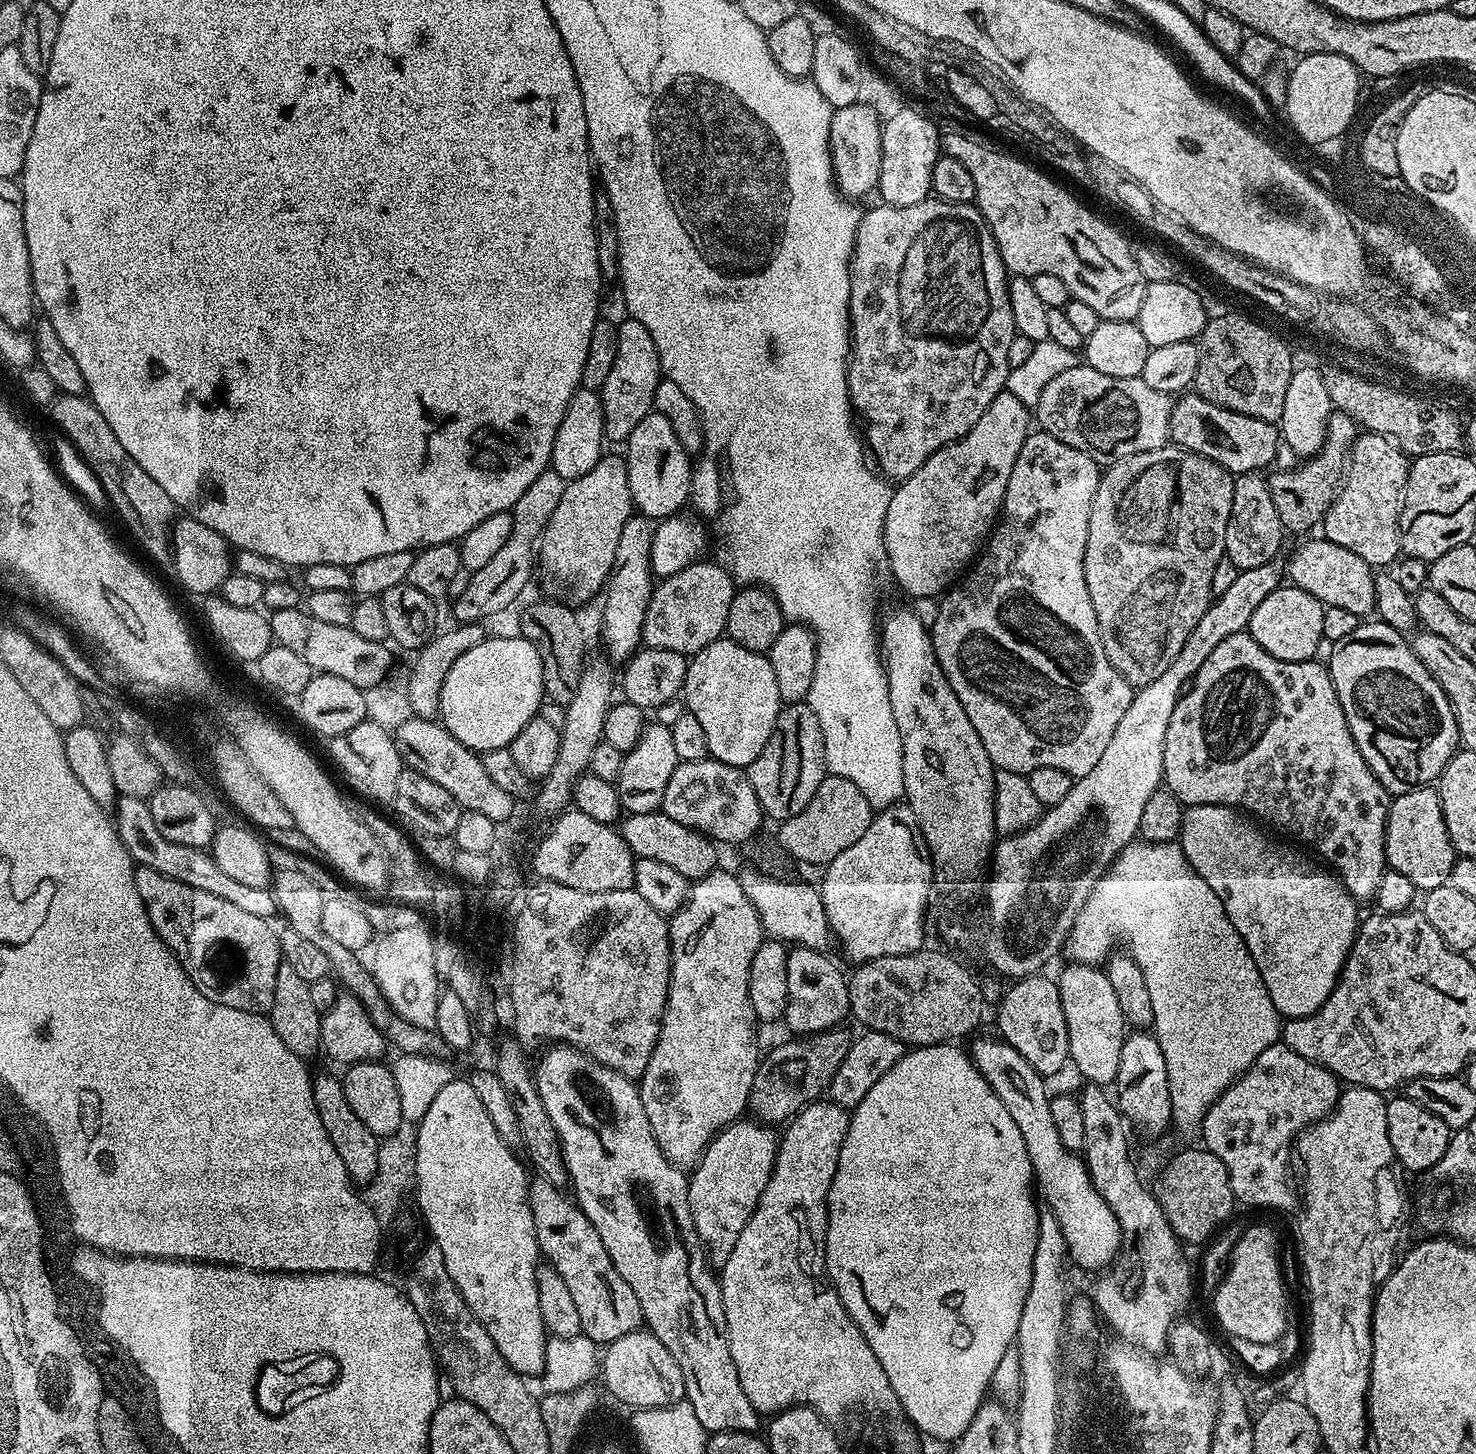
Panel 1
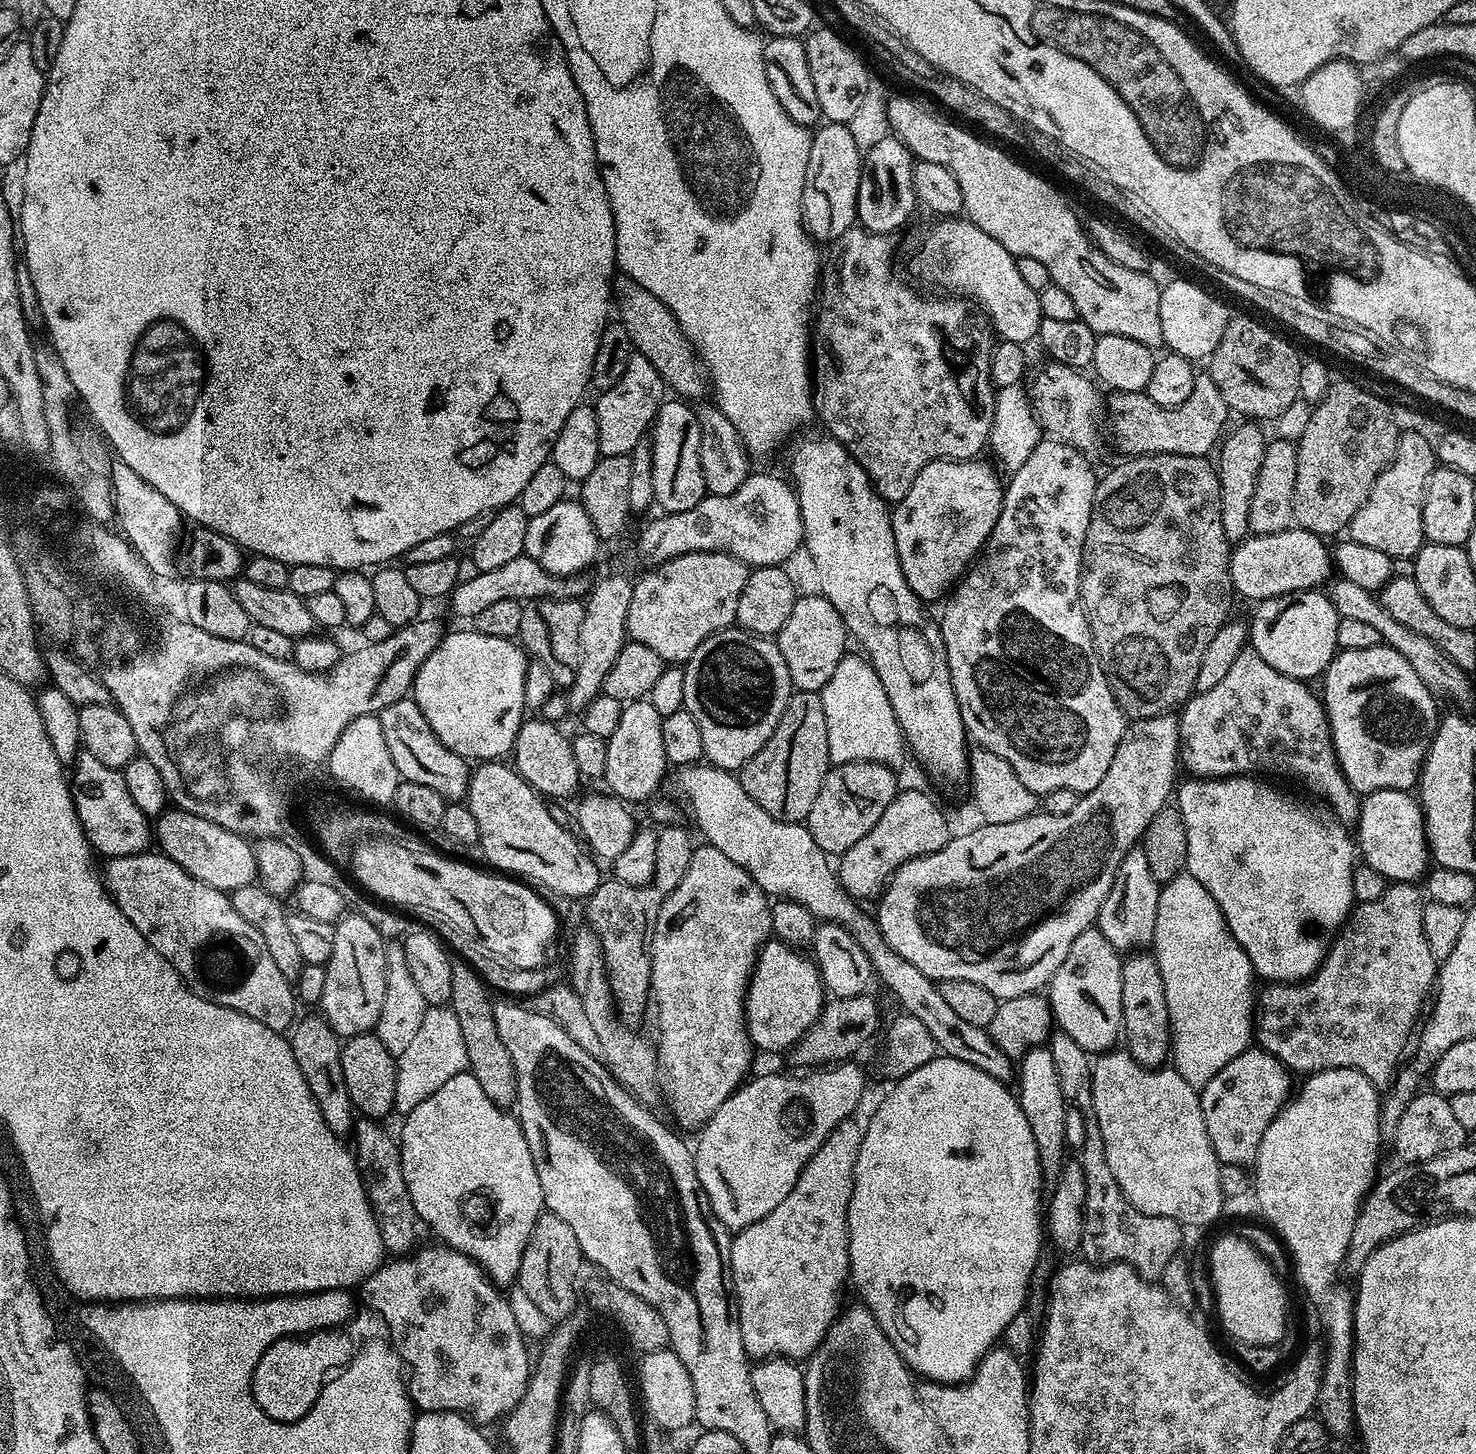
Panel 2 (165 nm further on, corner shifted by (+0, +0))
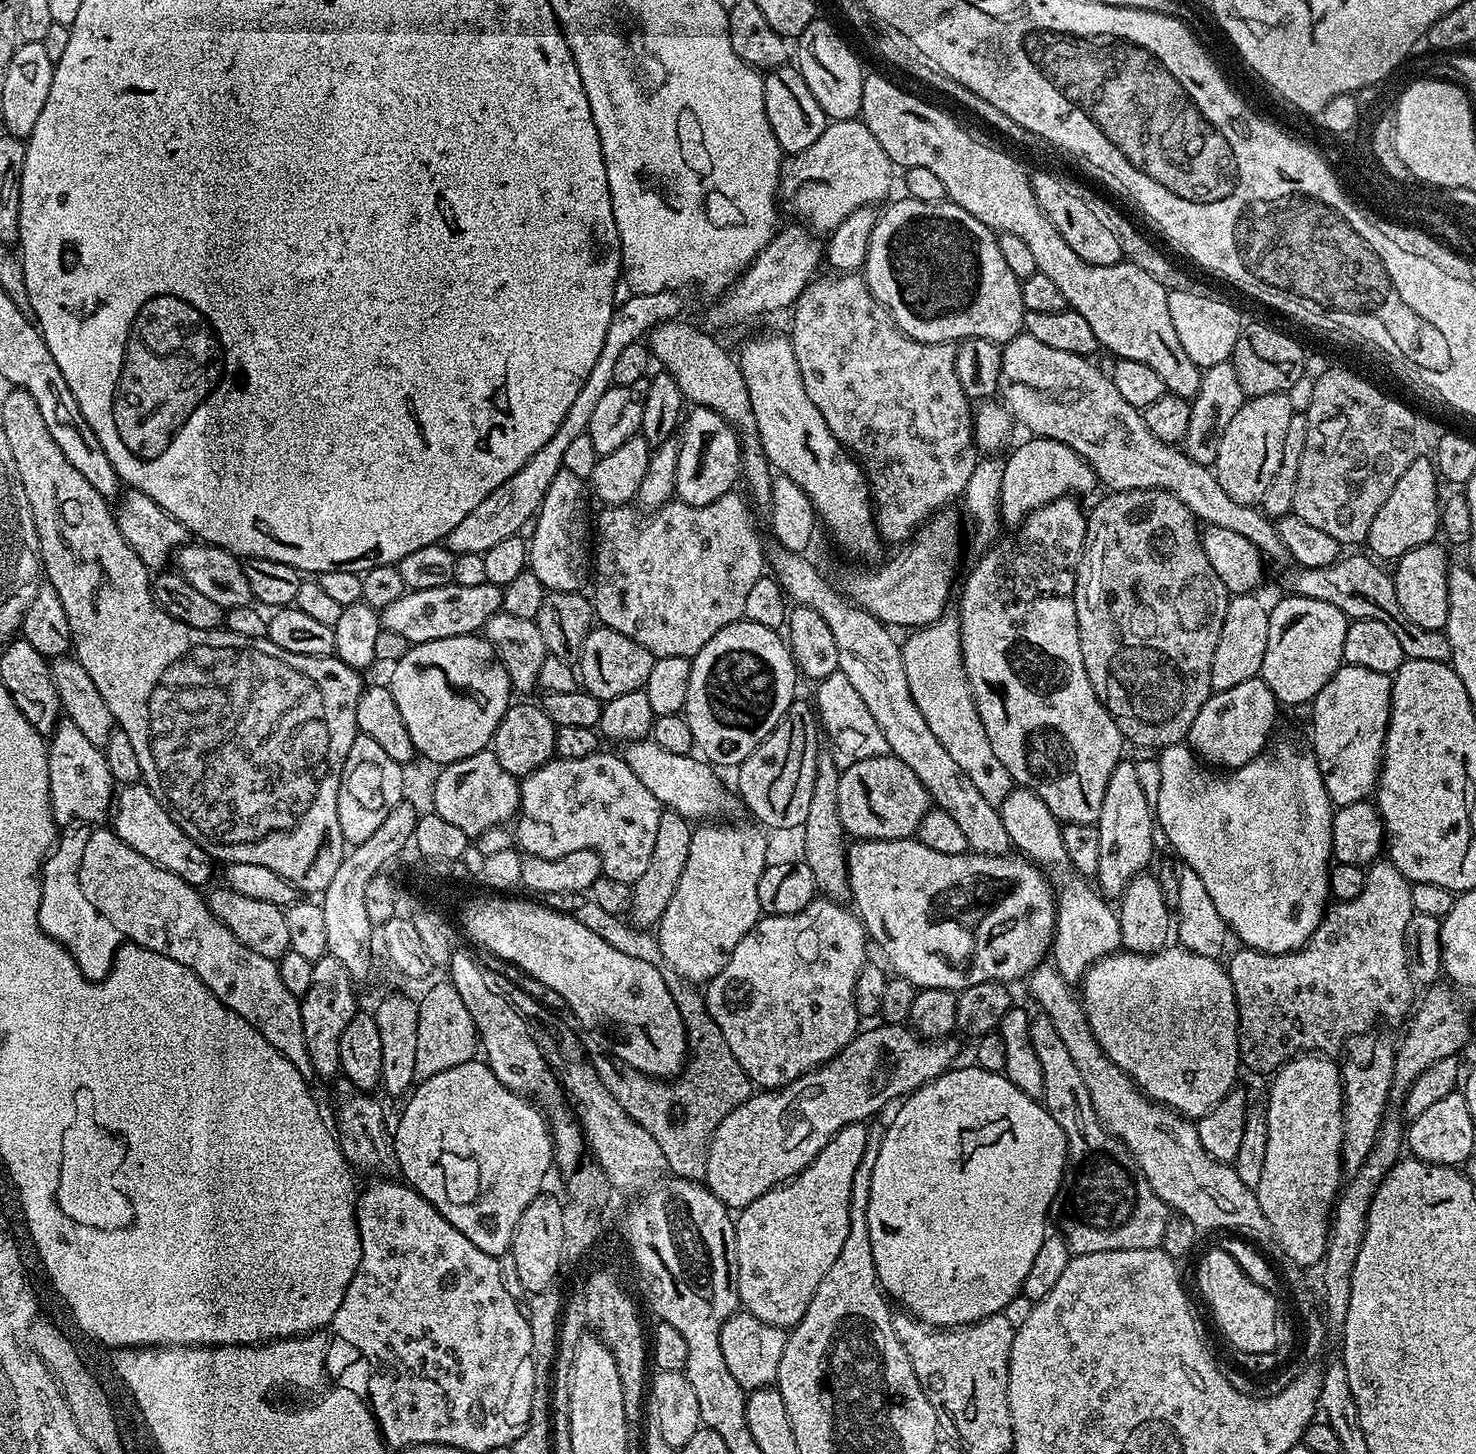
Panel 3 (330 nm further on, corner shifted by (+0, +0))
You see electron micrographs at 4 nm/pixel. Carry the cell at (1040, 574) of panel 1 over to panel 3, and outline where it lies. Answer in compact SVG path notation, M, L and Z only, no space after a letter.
M1071 495L1060 496L1034 510L1015 529L1013 540L1002 541L981 558L960 594L958 619L966 678L998 762L1006 766L1019 787L1038 794L1057 820L1064 824L1096 824L1102 798L1106 798L1106 782L1110 782L1114 766L1122 759L1120 751L1126 748L1126 741L1116 719L1097 696L1082 662L1072 596L1076 592L1076 572L1084 553L1088 518L1076 500L1079 499Z

